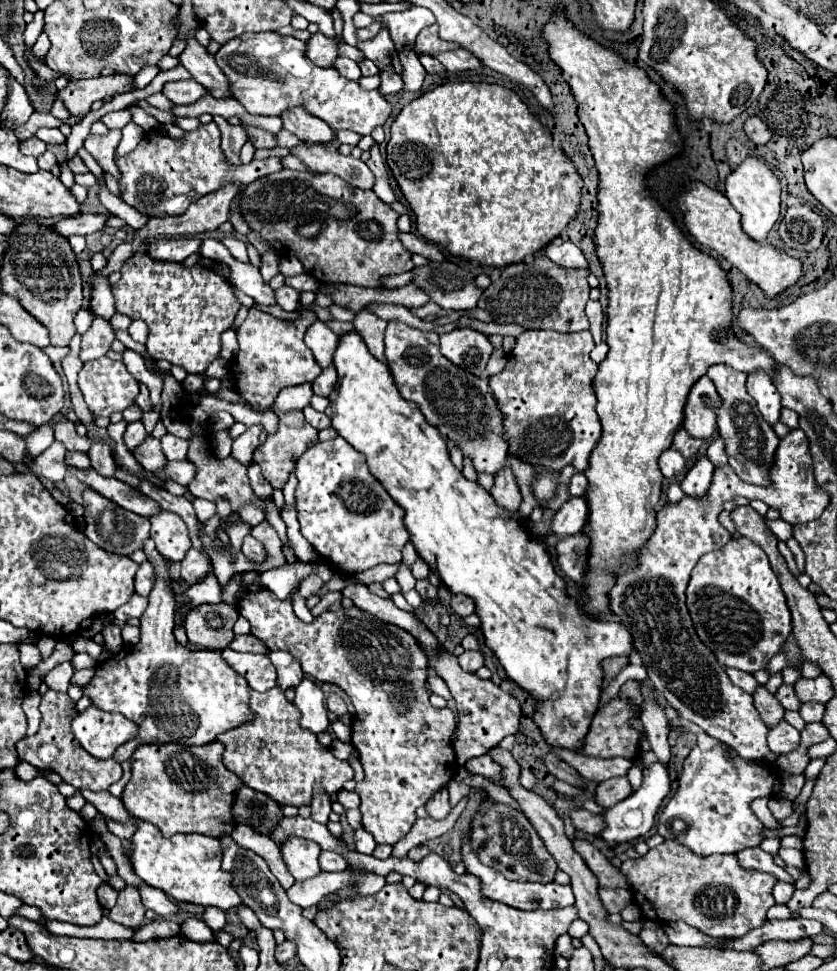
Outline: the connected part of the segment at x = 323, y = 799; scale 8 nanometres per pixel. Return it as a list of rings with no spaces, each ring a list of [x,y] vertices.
[[[318,789],[318,793],[314,793],[314,801],[310,805],[312,809],[312,819],[318,823],[328,823],[328,815],[330,815],[330,797],[326,797],[326,793],[322,793]]]

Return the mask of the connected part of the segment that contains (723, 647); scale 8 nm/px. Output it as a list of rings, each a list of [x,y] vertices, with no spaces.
[[[738,537],[718,551],[700,557],[688,589],[688,611],[700,641],[710,647],[722,667],[756,673],[790,637],[790,609],[766,553],[750,539]]]

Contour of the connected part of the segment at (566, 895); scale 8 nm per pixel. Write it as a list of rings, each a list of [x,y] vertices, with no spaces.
[[[468,835],[464,837],[464,845],[462,845],[462,855],[464,855],[464,863],[466,863],[466,871],[480,877],[482,881],[482,893],[486,893],[486,897],[494,899],[494,901],[502,901],[506,905],[514,905],[516,909],[526,909],[526,911],[534,911],[534,909],[556,909],[556,907],[568,907],[574,905],[574,893],[570,885],[558,885],[558,883],[520,883],[520,881],[508,881],[506,877],[502,877],[498,871],[494,871],[492,867],[486,867],[478,861],[476,853],[472,853],[470,843],[468,843]]]

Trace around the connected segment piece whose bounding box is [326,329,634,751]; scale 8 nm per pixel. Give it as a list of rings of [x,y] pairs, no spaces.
[[[356,329],[338,337],[334,367],[338,371],[338,381],[328,397],[330,405],[326,409],[332,427],[366,457],[370,473],[404,509],[404,525],[418,557],[422,557],[430,569],[432,561],[436,561],[436,571],[452,593],[464,593],[474,599],[486,645],[498,657],[506,675],[540,701],[534,719],[546,741],[554,747],[578,751],[598,709],[602,685],[600,661],[604,657],[630,655],[634,651],[632,635],[620,623],[596,621],[582,613],[578,601],[566,595],[564,579],[556,575],[546,545],[522,527],[518,513],[510,515],[498,509],[486,489],[464,479],[450,461],[446,441],[424,419],[418,405],[406,401],[398,393],[388,367],[368,351]]]

